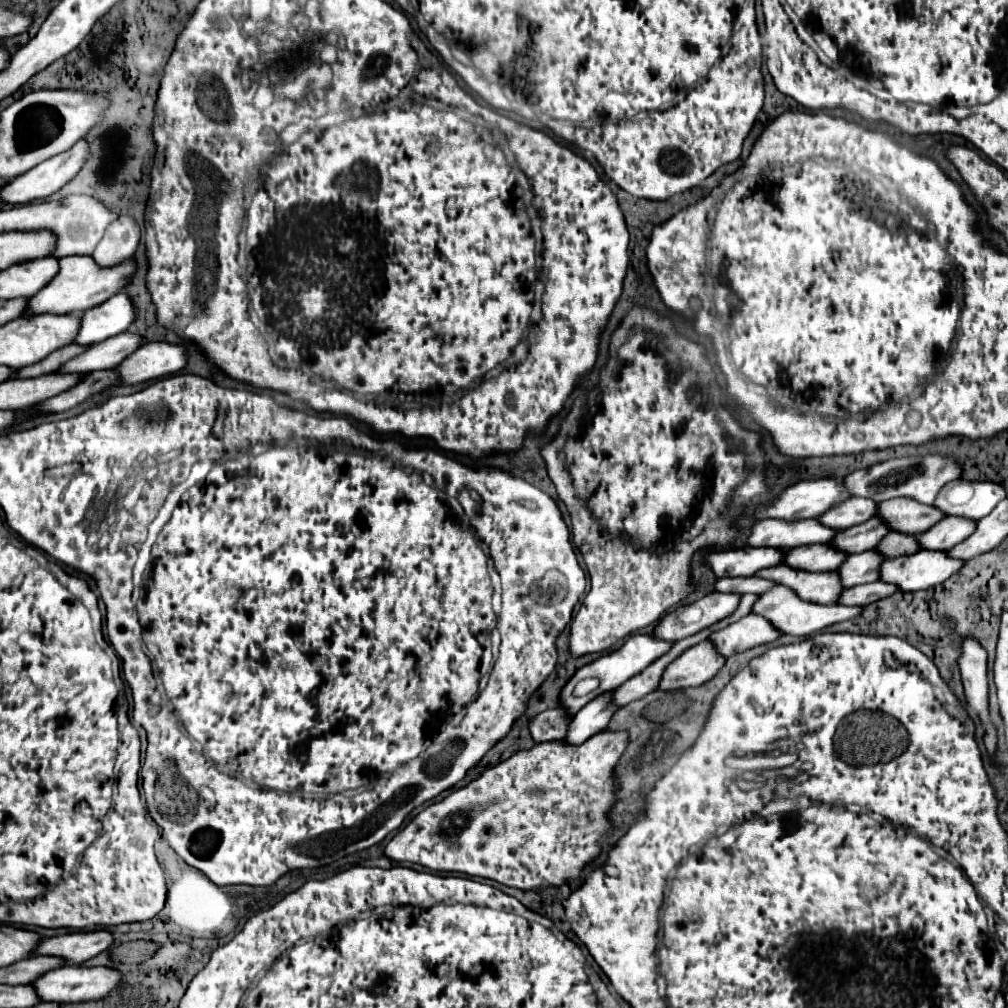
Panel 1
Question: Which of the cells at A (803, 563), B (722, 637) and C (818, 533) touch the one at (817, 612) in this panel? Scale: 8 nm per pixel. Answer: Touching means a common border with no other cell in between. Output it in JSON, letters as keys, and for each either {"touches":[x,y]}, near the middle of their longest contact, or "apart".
{"A":"apart","B":{"touches":[767,621]},"C":"apart"}

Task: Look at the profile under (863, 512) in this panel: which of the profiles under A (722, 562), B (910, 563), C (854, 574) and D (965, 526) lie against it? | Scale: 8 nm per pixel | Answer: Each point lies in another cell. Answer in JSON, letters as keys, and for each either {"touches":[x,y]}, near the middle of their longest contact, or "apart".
{"A":"apart","B":"apart","C":"apart","D":"apart"}

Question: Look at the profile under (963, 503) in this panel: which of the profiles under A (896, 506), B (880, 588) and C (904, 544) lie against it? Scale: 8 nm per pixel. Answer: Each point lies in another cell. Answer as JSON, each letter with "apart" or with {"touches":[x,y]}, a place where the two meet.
{"A":{"touches":[938,509]},"B":"apart","C":"apart"}

